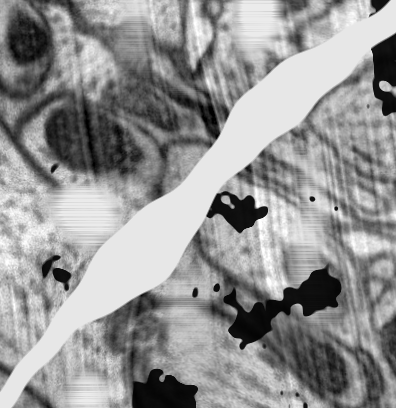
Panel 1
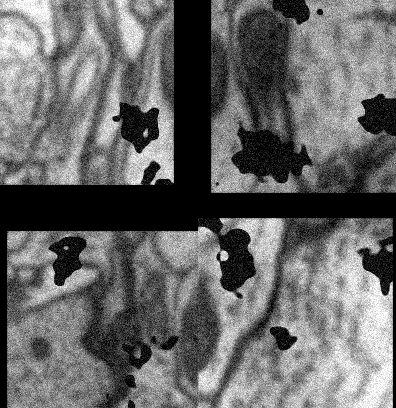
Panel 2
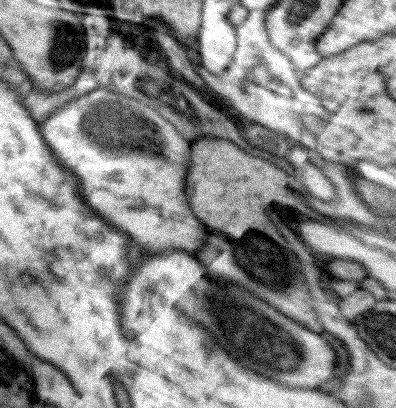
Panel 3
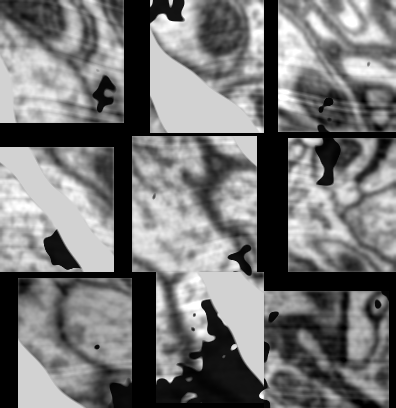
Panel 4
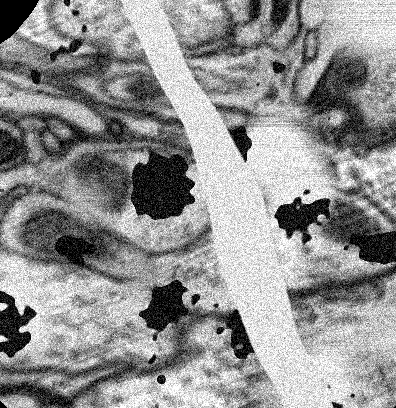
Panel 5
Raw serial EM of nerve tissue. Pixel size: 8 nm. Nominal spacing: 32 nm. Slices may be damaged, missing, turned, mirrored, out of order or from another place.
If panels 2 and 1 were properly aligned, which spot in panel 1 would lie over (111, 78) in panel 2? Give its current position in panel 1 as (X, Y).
(345, 213)

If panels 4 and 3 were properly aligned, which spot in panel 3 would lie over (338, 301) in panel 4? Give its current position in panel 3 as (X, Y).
(196, 4)

